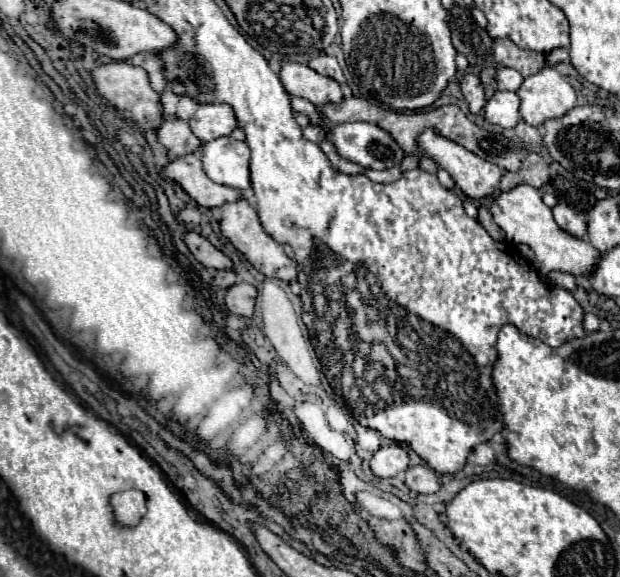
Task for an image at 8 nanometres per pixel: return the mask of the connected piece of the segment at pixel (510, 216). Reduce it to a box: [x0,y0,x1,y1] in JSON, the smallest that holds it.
[486,183,600,275]

